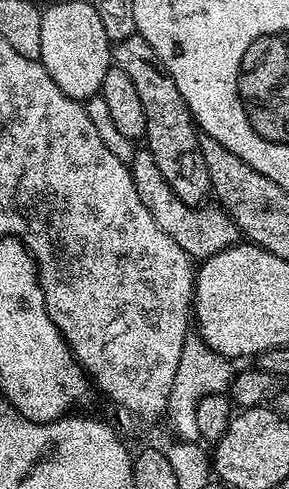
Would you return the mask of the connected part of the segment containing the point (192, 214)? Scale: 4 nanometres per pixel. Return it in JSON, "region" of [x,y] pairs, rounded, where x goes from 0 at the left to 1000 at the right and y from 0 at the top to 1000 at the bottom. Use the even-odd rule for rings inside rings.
{"region":[[[509,301],[474,303],[460,311],[450,344],[464,366],[464,391],[478,391],[478,407],[491,407],[505,431],[533,440],[533,456],[547,456],[547,464],[561,464],[561,472],[574,472],[574,481],[588,481],[588,489],[602,489],[602,497],[616,497],[616,505],[630,505],[630,513],[644,513],[654,526],[668,530],[737,526],[754,521],[754,513],[792,509],[834,491],[837,479],[810,448],[758,417],[651,419],[630,407],[616,407],[588,374],[574,374],[561,350],[547,350],[547,342],[526,329]]]}

